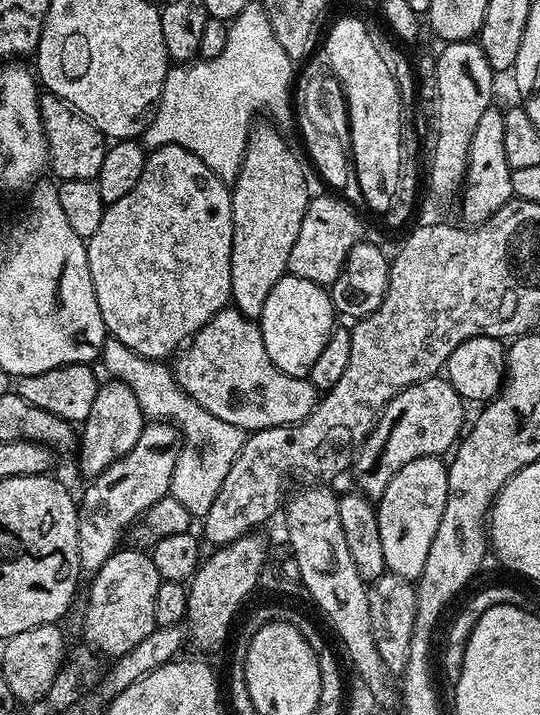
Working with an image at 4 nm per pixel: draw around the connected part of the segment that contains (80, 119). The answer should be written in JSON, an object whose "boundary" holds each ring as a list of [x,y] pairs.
{"boundary":[[[44,94],[39,97],[41,126],[45,132],[45,142],[48,144],[48,161],[50,172],[57,181],[62,180],[95,180],[102,170],[102,158],[106,151],[106,138],[94,126],[94,122],[78,111],[70,102],[61,96]]]}

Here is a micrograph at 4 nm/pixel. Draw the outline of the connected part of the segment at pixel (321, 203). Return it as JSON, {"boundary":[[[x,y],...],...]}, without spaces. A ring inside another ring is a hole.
{"boundary":[[[336,194],[313,195],[302,218],[298,238],[294,238],[294,250],[290,250],[288,272],[298,278],[306,278],[321,286],[330,286],[338,278],[350,250],[361,243],[364,224],[355,207]]]}

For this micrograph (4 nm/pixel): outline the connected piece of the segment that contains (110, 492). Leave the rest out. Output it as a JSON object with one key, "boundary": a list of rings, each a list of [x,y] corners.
{"boundary":[[[145,425],[138,442],[120,460],[115,460],[102,475],[95,477],[92,484],[84,492],[84,504],[78,508],[78,562],[80,572],[94,574],[111,558],[121,547],[120,535],[135,522],[143,517],[154,502],[158,502],[164,496],[169,495],[172,487],[172,470],[176,465],[176,453],[178,451],[178,436],[172,432],[163,432],[162,427]]]}

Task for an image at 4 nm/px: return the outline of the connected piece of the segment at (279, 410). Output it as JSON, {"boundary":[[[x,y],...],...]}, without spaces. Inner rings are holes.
{"boundary":[[[235,307],[223,308],[213,320],[206,322],[206,326],[202,326],[192,337],[187,348],[188,353],[174,365],[175,378],[197,409],[222,418],[222,422],[230,422],[245,430],[295,425],[305,420],[316,408],[318,390],[311,380],[279,372],[266,354],[259,323],[241,315]]]}

